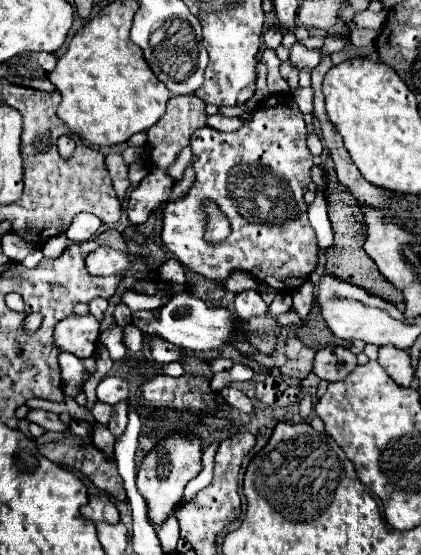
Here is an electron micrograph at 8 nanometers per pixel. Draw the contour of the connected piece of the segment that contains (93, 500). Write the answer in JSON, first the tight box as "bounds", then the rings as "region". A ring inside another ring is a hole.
{"bounds":[81,494,119,524],"region":[[[107,494],[101,496],[91,496],[87,506],[81,508],[81,516],[91,520],[91,522],[107,522],[107,524],[117,524],[119,522],[119,510],[115,508],[113,500]]]}

